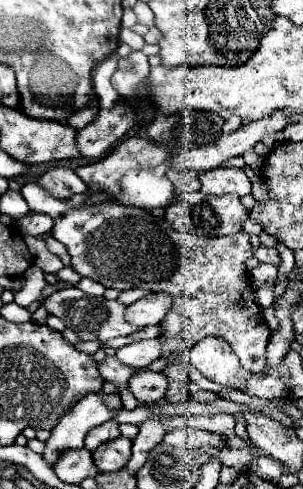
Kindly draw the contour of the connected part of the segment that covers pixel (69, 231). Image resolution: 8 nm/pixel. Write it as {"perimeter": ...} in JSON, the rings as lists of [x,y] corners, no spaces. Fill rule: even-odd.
{"perimeter":[[[33,181],[21,187],[21,195],[31,211],[51,215],[55,223],[55,239],[67,247],[71,267],[81,277],[95,279],[105,287],[119,291],[135,287],[145,291],[165,291],[175,299],[171,313],[161,321],[161,337],[167,343],[163,357],[171,355],[175,359],[163,369],[169,379],[169,389],[165,393],[169,403],[179,403],[187,397],[187,387],[183,387],[183,369],[187,369],[189,361],[181,361],[183,353],[177,355],[177,351],[191,349],[191,345],[209,335],[227,339],[247,371],[257,373],[265,369],[265,349],[271,331],[259,317],[261,309],[255,303],[254,283],[243,265],[251,255],[249,237],[245,232],[225,237],[181,233],[167,225],[165,219],[155,217],[145,209],[117,201],[71,205],[71,201],[55,199],[45,187]]]}

